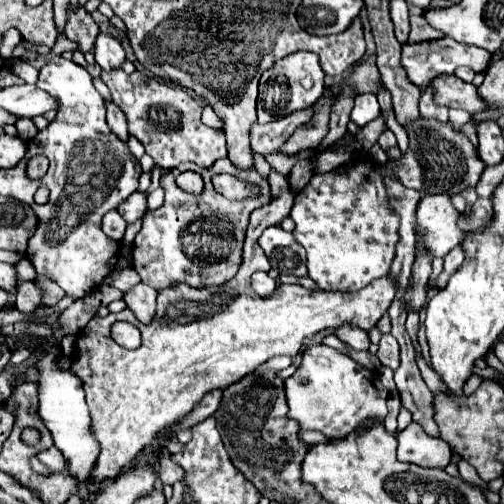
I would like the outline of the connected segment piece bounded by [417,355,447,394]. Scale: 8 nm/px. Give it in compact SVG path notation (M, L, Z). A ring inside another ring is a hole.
M419 355L419 357L417 357L417 365L419 367L423 380L432 393L447 393L445 384L441 381L439 375L437 375L437 373L435 373L427 365L427 361L425 361L425 357L423 357L423 355Z

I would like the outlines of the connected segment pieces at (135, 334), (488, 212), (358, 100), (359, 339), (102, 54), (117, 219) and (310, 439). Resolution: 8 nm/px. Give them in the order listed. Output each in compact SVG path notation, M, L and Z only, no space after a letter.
M116 322L111 329L111 336L118 345L129 350L141 345L140 331L128 322Z
M481 197L473 203L471 215L467 215L459 221L459 227L467 229L467 231L475 231L475 229L485 227L491 219L493 219L493 203L491 203L491 199Z
M361 93L359 97L355 97L355 107L351 111L351 119L363 127L369 121L373 121L379 115L379 111L381 111L381 107L377 101L377 95L375 93Z
M343 323L341 327L335 329L335 335L353 349L369 349L369 345L371 345L367 331L353 323Z
M99 33L97 41L95 41L95 61L101 65L103 71L113 71L119 69L125 63L125 51L123 47L109 35Z
M109 211L105 217L103 217L103 231L107 237L111 237L113 241L121 241L123 239L123 233L125 233L125 223L123 223L123 217L117 213L117 211Z
M318 431L300 432L299 438L301 441L309 445L329 442L329 438Z

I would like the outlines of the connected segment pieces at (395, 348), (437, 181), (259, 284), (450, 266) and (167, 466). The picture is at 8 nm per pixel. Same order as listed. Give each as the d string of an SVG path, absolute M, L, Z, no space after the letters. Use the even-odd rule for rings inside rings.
M385 333L379 341L379 351L377 351L377 357L379 361L385 365L385 367L391 367L393 371L399 367L399 343L393 335Z
M417 119L409 131L409 149L403 155L401 163L395 167L397 177L405 187L417 189L423 195L427 193L445 193L445 195L457 195L467 187L475 187L485 165L481 159L477 159L477 153L469 139L465 139L463 133L455 133L451 129L451 123L439 123L439 121L425 121Z
M257 271L253 277L251 277L251 287L253 287L253 291L257 293L257 295L261 295L261 297L267 297L267 295L271 295L273 291L275 291L275 281L267 275L267 273L263 273L263 271Z
M459 245L459 247L451 249L449 255L445 255L445 267L443 267L443 273L439 275L439 279L437 279L435 285L437 285L439 289L443 289L443 287L447 285L447 281L449 281L449 277L461 267L463 261L465 261L465 251L463 251L463 247Z
M163 457L161 459L161 465L159 465L159 479L163 481L163 485L175 485L177 481L183 479L183 469L179 465L175 465L169 457Z

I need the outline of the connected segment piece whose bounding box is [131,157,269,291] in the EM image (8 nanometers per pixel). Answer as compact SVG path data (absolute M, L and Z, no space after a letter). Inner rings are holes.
M227 157L217 159L207 169L197 167L195 163L181 163L179 167L167 171L165 177L161 177L161 185L165 185L165 201L159 209L145 213L143 227L137 235L137 245L133 247L131 267L139 273L143 283L151 285L157 291L173 287L177 283L187 283L189 287L203 289L203 287L223 285L223 283L227 283L229 279L235 277L235 273L239 269L239 263L241 263L241 247L243 247L249 215L255 207L261 207L263 203L267 203L269 185L267 185L267 179L263 179L255 169L245 171L241 175L243 177L241 181L247 181L249 185L255 185L259 195L255 199L231 201L231 199L223 197L221 193L217 193L213 183L211 183L213 175L219 175L219 173L229 173L229 175L239 179L239 169L231 167L231 161ZM183 171L197 171L199 175L203 175L205 191L203 191L201 197L187 195L183 189L177 187L175 179ZM187 231L191 235L193 233L201 235L201 239L195 237L191 241L191 255L187 251L183 251L183 235ZM203 235L205 235L205 241L203 241Z

